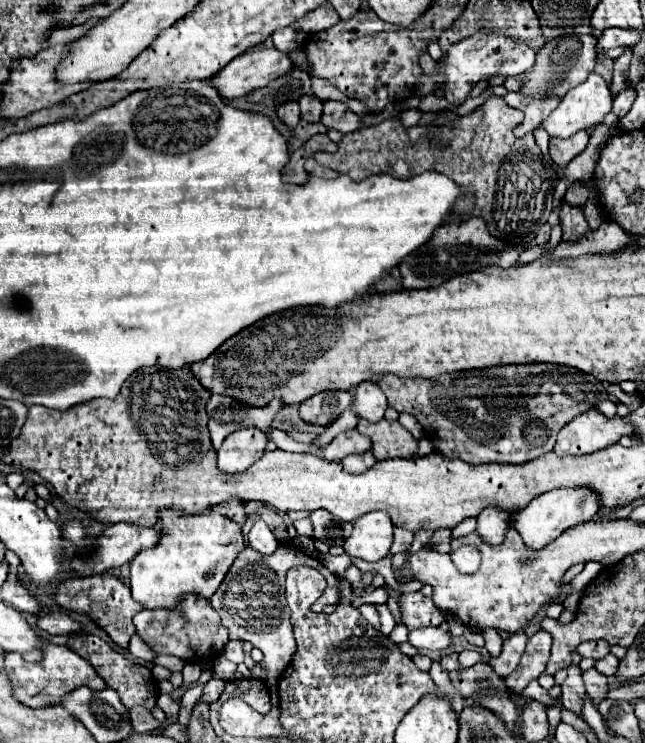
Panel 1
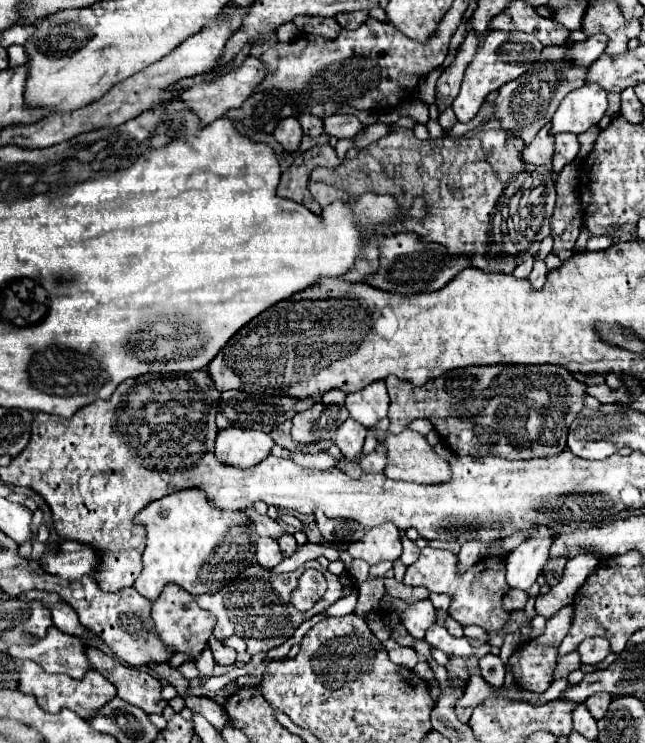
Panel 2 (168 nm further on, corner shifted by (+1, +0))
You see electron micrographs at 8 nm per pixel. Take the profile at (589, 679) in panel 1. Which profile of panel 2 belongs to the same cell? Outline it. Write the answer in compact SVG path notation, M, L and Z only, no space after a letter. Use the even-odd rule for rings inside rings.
M595 693L585 703L587 703L587 709L591 711L591 715L595 719L601 719L605 715L605 711L607 711L607 705L611 703L611 695L609 693Z

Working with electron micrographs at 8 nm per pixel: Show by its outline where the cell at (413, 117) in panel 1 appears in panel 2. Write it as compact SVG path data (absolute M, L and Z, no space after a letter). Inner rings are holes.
M376 123L368 126L354 137L355 147L359 149L367 147L367 145L369 145L371 142L375 142L380 138L386 136L387 132L389 134L390 131L390 125L383 123Z

